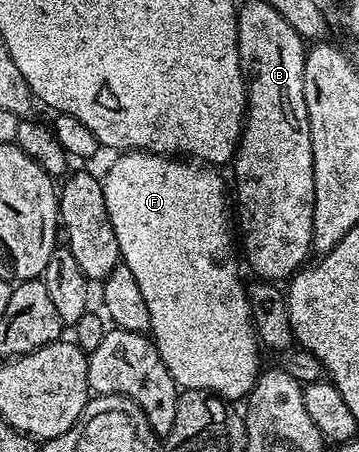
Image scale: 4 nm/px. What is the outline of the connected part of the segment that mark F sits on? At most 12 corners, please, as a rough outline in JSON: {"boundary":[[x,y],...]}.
{"boundary":[[126,150],[104,206],[181,389],[260,375],[221,171]]}

